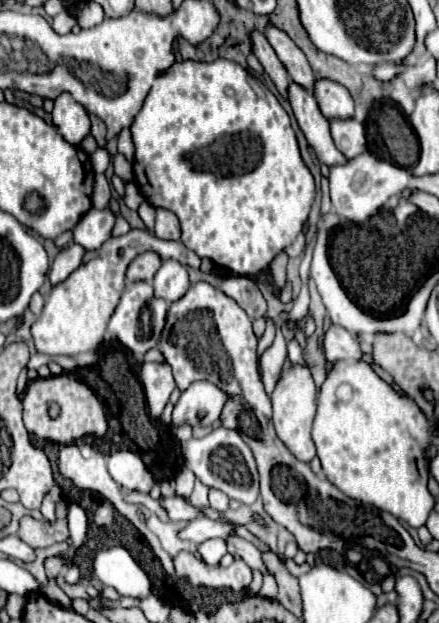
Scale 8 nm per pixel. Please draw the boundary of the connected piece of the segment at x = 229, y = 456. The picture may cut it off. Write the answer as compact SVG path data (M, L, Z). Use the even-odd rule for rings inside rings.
M215 428L205 438L191 438L181 444L185 466L209 488L225 492L229 498L239 500L241 504L253 504L259 498L259 474L255 458L249 446L243 442L239 432L229 428Z

